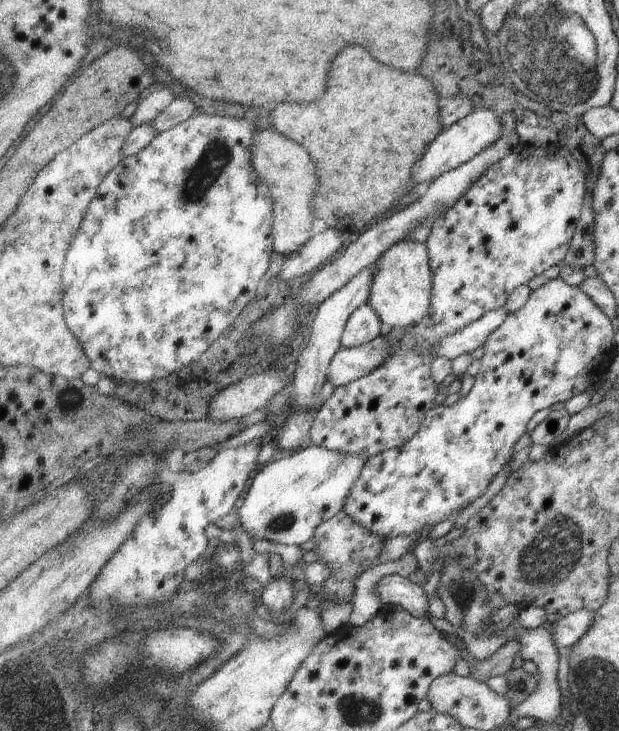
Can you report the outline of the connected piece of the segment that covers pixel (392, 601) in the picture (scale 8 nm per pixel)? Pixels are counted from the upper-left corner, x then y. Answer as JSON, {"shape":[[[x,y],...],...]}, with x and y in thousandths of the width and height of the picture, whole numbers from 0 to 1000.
{"shape":[[[645,785],[624,787],[607,800],[612,821],[625,828],[648,828],[666,843],[683,844],[693,840],[693,821],[682,800],[667,798]]]}

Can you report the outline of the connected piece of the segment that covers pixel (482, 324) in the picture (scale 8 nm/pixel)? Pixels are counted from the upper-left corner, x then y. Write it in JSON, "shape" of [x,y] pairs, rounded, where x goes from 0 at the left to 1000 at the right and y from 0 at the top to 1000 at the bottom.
{"shape":[[[817,420],[784,430],[772,439],[753,446],[751,450],[714,464],[701,483],[706,483],[709,488],[735,492],[745,484],[767,482],[774,473],[785,472],[793,457],[819,438],[822,431]]]}

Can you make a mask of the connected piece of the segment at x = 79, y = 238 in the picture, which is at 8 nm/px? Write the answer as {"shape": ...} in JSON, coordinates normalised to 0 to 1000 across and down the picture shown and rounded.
{"shape":[[[315,157],[283,175],[254,185],[244,197],[213,215],[202,215],[160,253],[131,312],[108,346],[102,371],[100,415],[107,442],[132,469],[157,512],[223,527],[247,527],[281,509],[305,503],[323,492],[383,434],[407,417],[422,395],[425,378],[435,372],[443,343],[443,271],[431,250],[417,239],[407,223],[407,197],[415,175],[401,163],[373,159]]]}

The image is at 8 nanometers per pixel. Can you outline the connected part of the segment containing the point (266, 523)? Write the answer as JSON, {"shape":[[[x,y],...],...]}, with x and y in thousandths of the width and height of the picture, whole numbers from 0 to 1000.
{"shape":[[[502,609],[473,621],[447,622],[409,651],[399,680],[381,696],[391,722],[409,736],[428,737],[444,744],[486,747],[509,735],[509,728],[522,713],[533,711],[557,698],[557,687],[567,679],[574,659],[580,659],[593,629],[596,628],[559,622],[512,609]]]}

